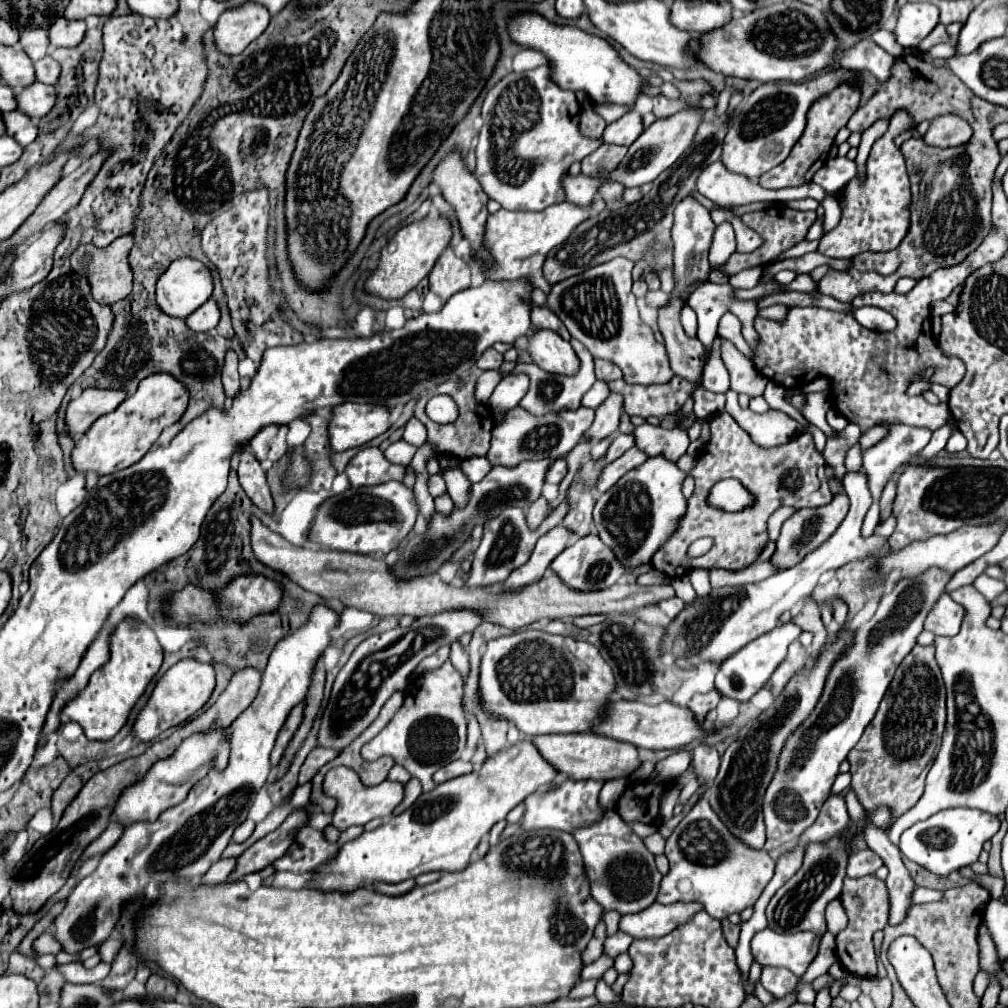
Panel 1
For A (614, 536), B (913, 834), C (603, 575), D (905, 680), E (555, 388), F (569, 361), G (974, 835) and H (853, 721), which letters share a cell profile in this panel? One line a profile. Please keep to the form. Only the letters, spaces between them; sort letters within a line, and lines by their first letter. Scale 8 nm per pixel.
A
B G
C
D
E
F
H

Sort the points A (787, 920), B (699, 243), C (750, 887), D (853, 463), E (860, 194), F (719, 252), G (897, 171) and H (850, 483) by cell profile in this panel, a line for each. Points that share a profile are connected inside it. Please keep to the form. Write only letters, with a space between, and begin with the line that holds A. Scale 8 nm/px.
A
B
C
D
E G
F
H

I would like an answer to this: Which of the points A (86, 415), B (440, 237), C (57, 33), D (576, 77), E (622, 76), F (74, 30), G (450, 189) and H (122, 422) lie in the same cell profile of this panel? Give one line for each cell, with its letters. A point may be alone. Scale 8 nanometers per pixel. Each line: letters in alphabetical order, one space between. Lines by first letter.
A
B
C F
D E
G
H

